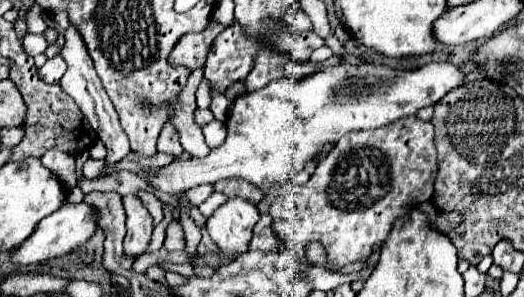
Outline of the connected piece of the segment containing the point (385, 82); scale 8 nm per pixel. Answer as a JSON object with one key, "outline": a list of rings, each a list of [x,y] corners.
{"outline":[[[341,63],[301,81],[271,81],[261,91],[235,99],[235,107],[227,119],[227,139],[221,147],[211,149],[203,159],[175,159],[157,175],[151,175],[149,183],[159,191],[177,195],[203,183],[243,177],[267,191],[267,197],[259,203],[259,213],[269,213],[269,203],[275,199],[281,183],[291,173],[307,167],[325,143],[335,143],[349,131],[377,129],[399,117],[415,115],[419,109],[443,99],[463,77],[465,73],[451,63],[427,63],[413,71],[397,71],[369,63]]]}

